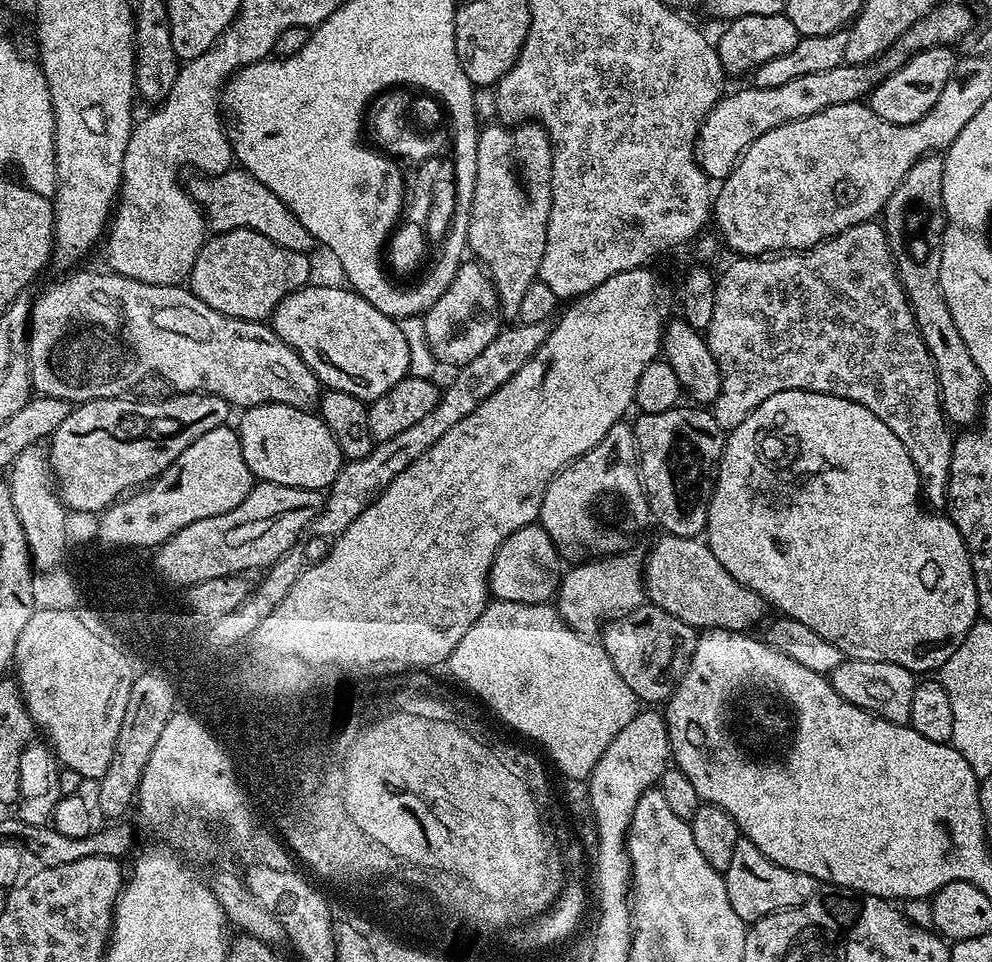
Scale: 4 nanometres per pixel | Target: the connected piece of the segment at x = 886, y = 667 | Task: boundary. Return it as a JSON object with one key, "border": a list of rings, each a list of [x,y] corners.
{"border":[[[845,658],[830,674],[832,689],[859,708],[865,708],[873,716],[889,720],[891,724],[908,724],[910,705],[918,683],[917,673],[898,666],[898,662],[874,662]]]}

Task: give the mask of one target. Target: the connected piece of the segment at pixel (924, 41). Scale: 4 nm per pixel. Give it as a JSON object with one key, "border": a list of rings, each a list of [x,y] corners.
{"border":[[[941,3],[926,18],[914,24],[898,42],[894,42],[884,55],[873,60],[871,64],[841,64],[834,70],[822,70],[819,74],[802,74],[802,78],[794,78],[794,82],[786,82],[786,86],[773,88],[757,88],[747,86],[741,92],[729,91],[710,110],[700,127],[700,135],[696,137],[696,154],[700,169],[708,176],[709,181],[722,182],[736,168],[746,149],[766,130],[774,130],[774,126],[782,126],[786,122],[794,122],[802,118],[810,118],[830,106],[842,106],[863,101],[875,86],[882,84],[892,73],[900,70],[916,53],[929,48],[947,48],[956,46],[972,32],[972,12],[964,4]]]}

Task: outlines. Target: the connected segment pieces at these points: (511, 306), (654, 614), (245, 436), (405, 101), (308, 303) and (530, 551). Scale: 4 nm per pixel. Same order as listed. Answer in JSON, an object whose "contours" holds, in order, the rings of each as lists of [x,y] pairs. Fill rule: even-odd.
{"contours":[[[[492,122],[478,132],[478,162],[474,182],[474,202],[466,212],[468,248],[473,257],[484,265],[496,288],[501,317],[518,317],[518,305],[540,274],[542,254],[546,250],[546,230],[552,209],[552,143],[545,128],[535,122],[509,126]]],[[[645,602],[638,610],[619,620],[608,621],[602,628],[602,643],[614,662],[614,670],[618,670],[622,682],[634,690],[637,701],[644,703],[645,700],[648,706],[663,705],[672,696],[688,669],[697,639],[697,629],[688,627],[686,622],[674,618],[674,614],[666,614],[666,610],[651,602]]],[[[259,404],[241,416],[238,431],[242,458],[257,481],[328,490],[346,463],[334,434],[315,411],[285,404]]],[[[388,80],[388,84],[380,84],[376,92],[368,92],[368,96],[364,96],[364,104],[360,104],[360,116],[356,116],[356,128],[362,133],[367,147],[398,166],[404,184],[418,184],[420,170],[424,170],[432,160],[451,156],[455,161],[460,156],[456,116],[452,116],[448,100],[444,100],[436,88],[428,88],[428,84],[416,84],[416,80]]],[[[309,283],[294,290],[278,302],[270,317],[270,327],[278,334],[286,346],[290,346],[310,366],[310,370],[320,380],[325,389],[334,392],[354,394],[365,402],[376,400],[390,386],[402,382],[409,375],[410,346],[406,346],[406,338],[402,338],[399,323],[392,317],[382,314],[382,310],[374,310],[366,298],[362,298],[351,287],[331,288],[328,284]]],[[[539,523],[522,526],[522,530],[514,530],[514,534],[510,534],[510,538],[506,538],[506,542],[498,546],[488,575],[488,591],[495,599],[506,602],[549,603],[560,587],[560,560],[562,561],[560,549]]]]}

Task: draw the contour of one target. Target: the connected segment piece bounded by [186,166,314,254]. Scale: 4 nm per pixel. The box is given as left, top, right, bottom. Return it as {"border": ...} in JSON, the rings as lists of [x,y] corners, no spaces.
{"border":[[[233,166],[227,172],[219,172],[217,176],[196,174],[193,177],[192,181],[187,181],[186,191],[194,203],[200,205],[207,227],[213,233],[249,228],[270,238],[270,242],[278,242],[278,246],[286,246],[286,250],[311,253],[314,241],[310,230],[306,230],[302,222],[298,222],[286,202],[282,202],[282,198],[274,194],[274,190],[266,190],[266,186],[258,182],[258,178],[254,178],[243,168]]]}

